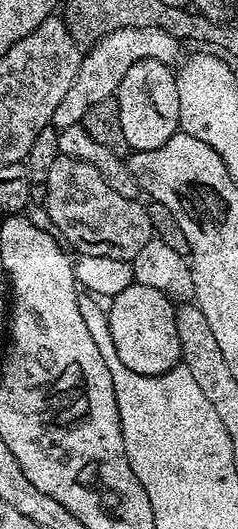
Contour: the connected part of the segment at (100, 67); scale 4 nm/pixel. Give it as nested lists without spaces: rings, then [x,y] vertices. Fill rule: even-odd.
[[[160,27],[114,29],[114,33],[102,37],[81,54],[74,85],[70,85],[58,109],[54,109],[51,126],[59,129],[81,122],[90,105],[98,105],[98,101],[106,101],[115,96],[118,85],[122,85],[122,77],[126,69],[130,69],[130,65],[143,59],[157,59],[169,65],[175,64],[181,58],[180,47],[182,47],[181,40],[175,39]]]

